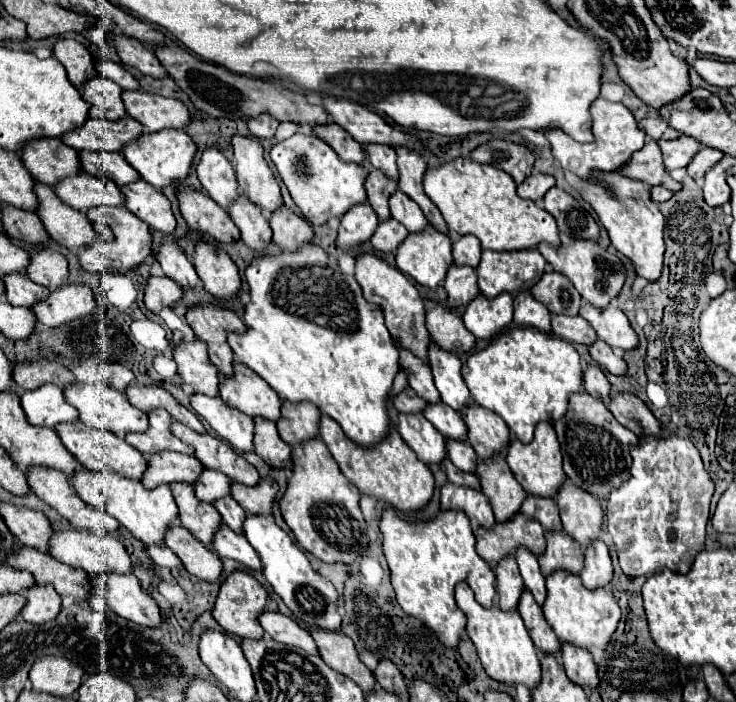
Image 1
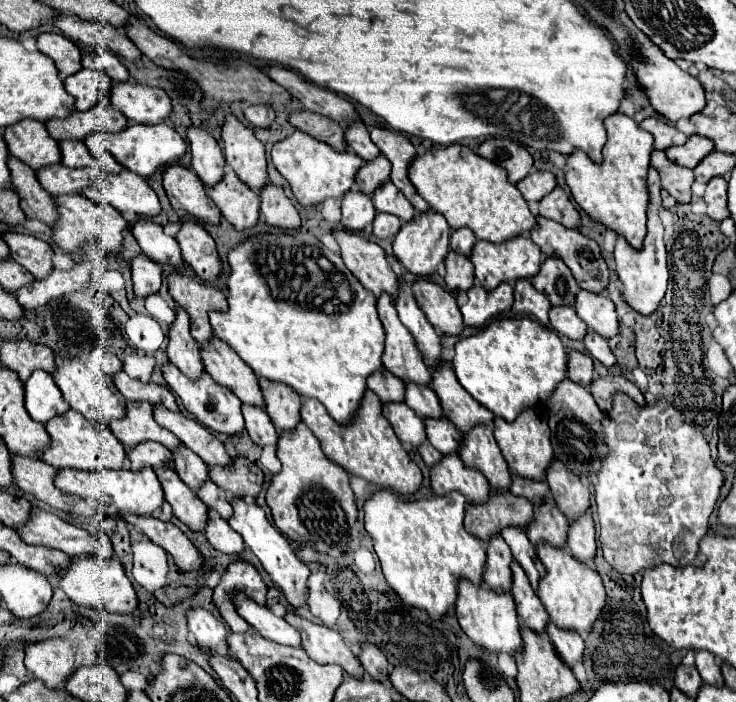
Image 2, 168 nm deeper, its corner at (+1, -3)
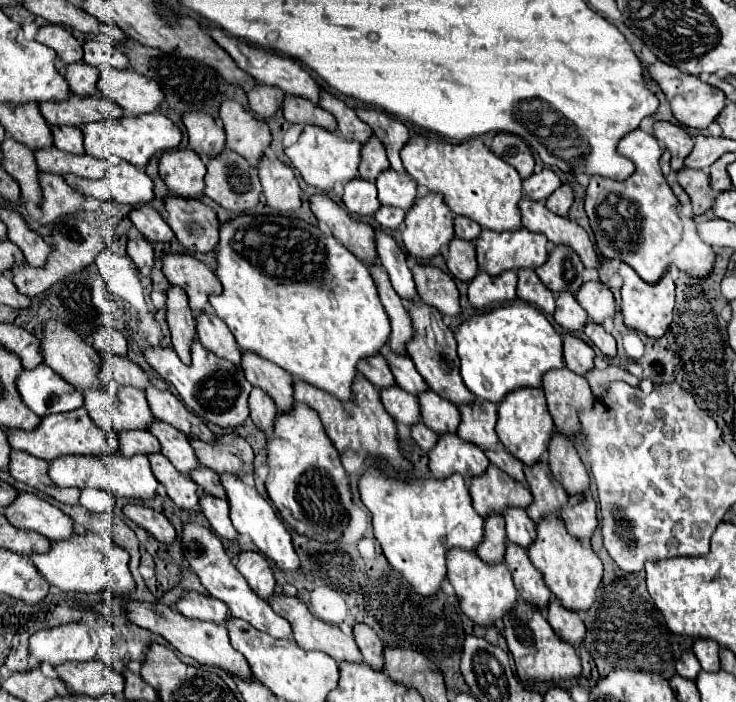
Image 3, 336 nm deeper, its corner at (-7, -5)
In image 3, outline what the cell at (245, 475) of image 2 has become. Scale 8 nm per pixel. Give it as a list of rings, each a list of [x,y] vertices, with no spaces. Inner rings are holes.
[[[238,434],[216,436],[214,442],[202,442],[198,438],[190,438],[190,444],[196,452],[196,458],[202,466],[216,470],[218,474],[230,472],[234,476],[242,476],[252,472],[252,448]]]

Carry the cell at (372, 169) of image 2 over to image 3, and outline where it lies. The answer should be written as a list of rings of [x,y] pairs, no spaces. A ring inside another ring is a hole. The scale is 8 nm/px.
[[[372,136],[364,146],[362,146],[362,156],[360,156],[360,178],[364,180],[370,180],[374,182],[376,176],[384,170],[388,170],[390,164],[388,164],[388,158],[386,158],[386,150],[384,150],[384,144]]]

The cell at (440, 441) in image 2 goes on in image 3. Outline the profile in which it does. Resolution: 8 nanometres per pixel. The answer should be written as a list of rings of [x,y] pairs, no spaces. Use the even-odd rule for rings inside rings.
[[[426,390],[426,392],[418,394],[418,402],[420,402],[422,422],[426,426],[430,426],[436,434],[456,432],[458,422],[460,422],[458,408],[450,400],[438,396],[432,390]]]

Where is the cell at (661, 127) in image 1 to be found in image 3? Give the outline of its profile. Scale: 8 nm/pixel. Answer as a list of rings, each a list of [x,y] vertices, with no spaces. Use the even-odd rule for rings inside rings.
[[[656,122],[654,124],[654,136],[666,144],[666,148],[672,152],[672,170],[678,172],[684,168],[684,158],[694,148],[694,138],[688,136],[680,126],[670,122]]]

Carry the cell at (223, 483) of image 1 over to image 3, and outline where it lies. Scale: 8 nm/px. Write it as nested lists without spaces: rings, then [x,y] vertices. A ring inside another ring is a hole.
[[[154,420],[150,426],[148,426],[148,432],[152,432],[160,446],[162,446],[162,454],[182,472],[182,474],[190,474],[190,470],[194,466],[198,466],[198,460],[196,460],[196,454],[188,442],[188,438],[176,430],[174,426],[162,422],[162,420]]]

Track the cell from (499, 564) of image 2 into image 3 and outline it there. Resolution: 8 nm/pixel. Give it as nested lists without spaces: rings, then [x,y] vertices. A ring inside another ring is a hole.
[[[500,512],[488,514],[484,518],[484,536],[476,548],[476,554],[488,564],[498,564],[504,562],[504,550],[506,550],[504,518]]]

